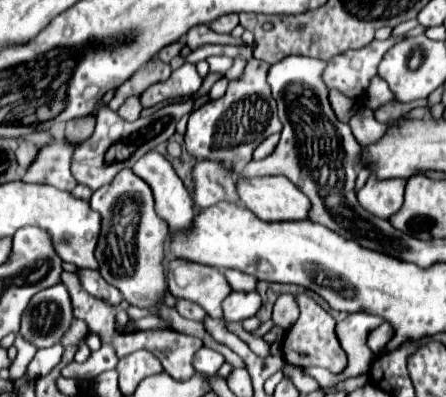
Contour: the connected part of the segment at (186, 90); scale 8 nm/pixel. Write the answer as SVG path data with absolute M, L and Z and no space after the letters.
M183 64L179 70L175 70L169 76L169 80L147 88L141 94L141 106L151 108L151 106L165 102L165 100L193 96L201 88L201 82L203 82L203 78L197 74L195 64Z

